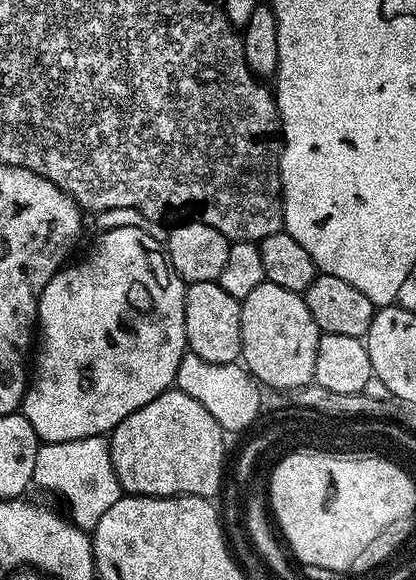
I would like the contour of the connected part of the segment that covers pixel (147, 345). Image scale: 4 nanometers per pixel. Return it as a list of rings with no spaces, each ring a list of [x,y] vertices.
[[[120,227],[113,230],[103,231],[99,235],[100,239],[93,244],[88,250],[88,255],[81,262],[73,261],[71,264],[65,265],[58,273],[52,277],[46,284],[46,288],[42,288],[40,293],[40,302],[36,306],[36,320],[38,323],[38,341],[34,346],[34,354],[36,350],[36,363],[30,366],[30,381],[27,383],[24,391],[24,401],[22,403],[22,412],[26,416],[26,420],[30,420],[30,428],[34,428],[34,432],[40,437],[41,443],[45,442],[65,442],[66,440],[82,440],[83,438],[99,438],[107,435],[122,420],[126,420],[126,416],[130,416],[130,412],[138,412],[138,408],[142,408],[146,404],[150,404],[150,400],[157,398],[159,394],[173,389],[176,381],[176,373],[179,370],[179,364],[186,353],[186,332],[184,331],[184,291],[186,283],[182,281],[172,270],[172,265],[168,262],[168,255],[162,249],[161,243],[154,241],[141,228]]]

